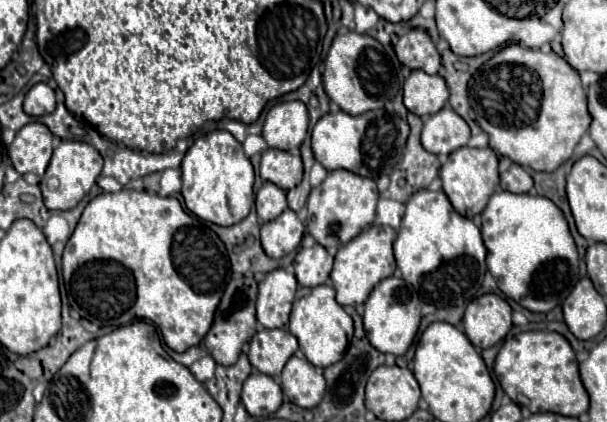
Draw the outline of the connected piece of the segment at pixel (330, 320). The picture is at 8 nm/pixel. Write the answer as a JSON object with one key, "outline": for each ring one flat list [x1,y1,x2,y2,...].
{"outline":[[318,285,312,289,310,295,294,301,290,313,288,328,290,333,298,339,304,357,316,367,330,367,344,357,348,347,348,339,352,337,354,323,352,317,336,303,334,289,330,285]]}

